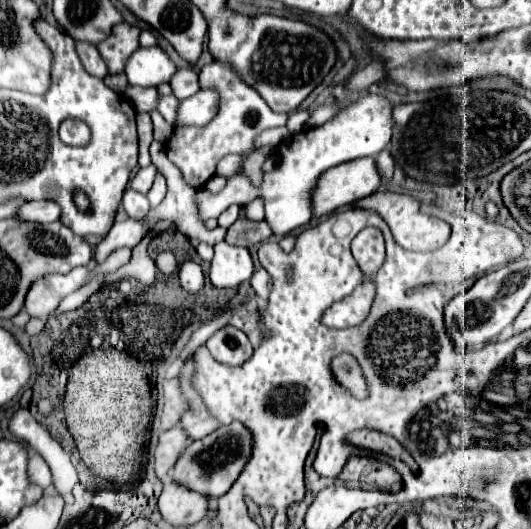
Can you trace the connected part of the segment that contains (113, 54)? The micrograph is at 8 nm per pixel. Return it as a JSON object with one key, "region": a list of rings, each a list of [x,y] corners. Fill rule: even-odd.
{"region":[[[120,23],[116,25],[116,29],[112,31],[112,37],[108,37],[108,41],[102,41],[98,45],[98,51],[102,55],[102,59],[108,65],[108,71],[112,75],[122,73],[124,65],[128,61],[128,57],[140,47],[140,29],[130,25],[130,23]]]}

